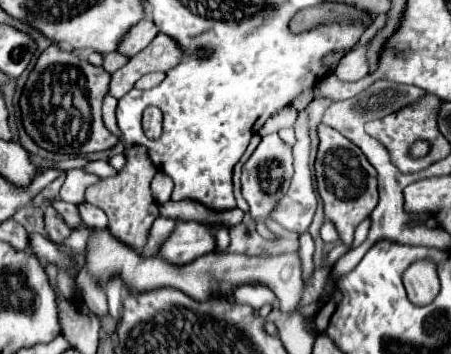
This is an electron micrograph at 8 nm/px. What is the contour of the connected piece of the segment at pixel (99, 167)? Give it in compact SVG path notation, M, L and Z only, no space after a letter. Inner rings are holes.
M93 160L87 166L83 166L83 170L89 172L89 174L95 174L99 178L107 178L107 176L115 176L117 174L117 170L111 168L105 160Z

